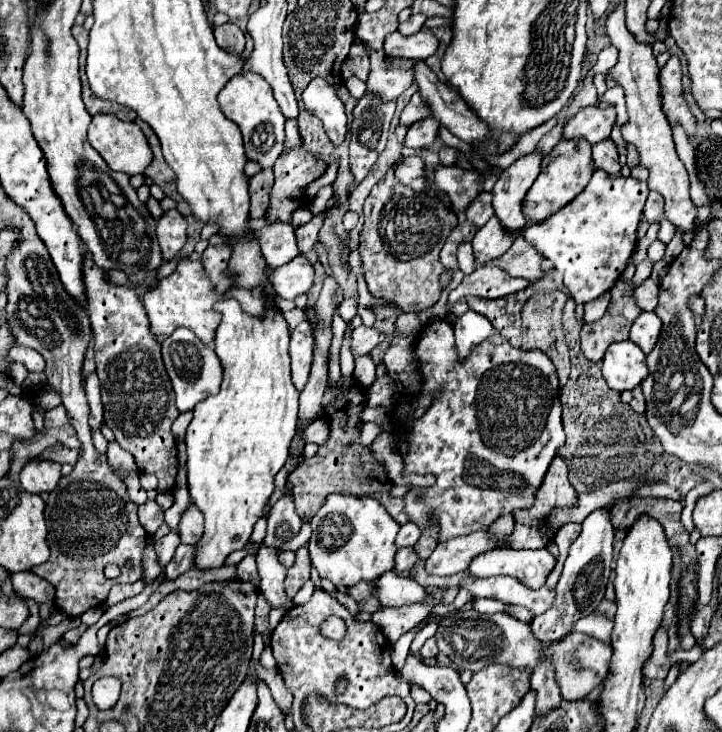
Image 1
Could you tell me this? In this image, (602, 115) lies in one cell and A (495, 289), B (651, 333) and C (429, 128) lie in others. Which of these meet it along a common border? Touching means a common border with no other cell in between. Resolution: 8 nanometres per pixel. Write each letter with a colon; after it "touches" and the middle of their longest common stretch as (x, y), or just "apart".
A: apart
B: apart
C: apart

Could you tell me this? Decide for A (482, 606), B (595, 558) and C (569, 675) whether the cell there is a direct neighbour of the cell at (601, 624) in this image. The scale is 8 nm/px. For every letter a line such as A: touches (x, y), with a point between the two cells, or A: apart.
A: apart
B: touches (581, 619)
C: touches (592, 636)

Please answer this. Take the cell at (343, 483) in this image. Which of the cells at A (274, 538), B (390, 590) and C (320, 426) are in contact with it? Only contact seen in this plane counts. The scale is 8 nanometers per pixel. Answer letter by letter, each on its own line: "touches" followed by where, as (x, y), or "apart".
A: touches (295, 506)
B: apart
C: touches (328, 432)

